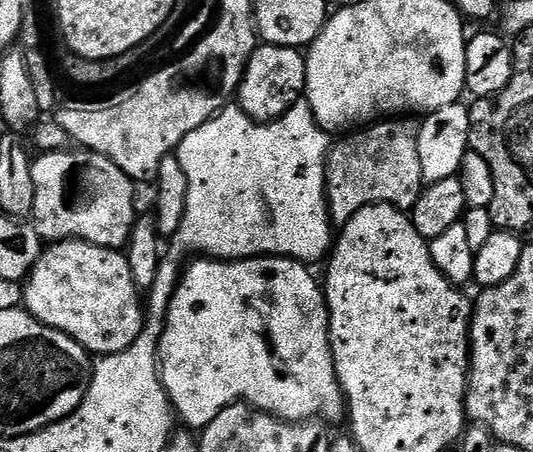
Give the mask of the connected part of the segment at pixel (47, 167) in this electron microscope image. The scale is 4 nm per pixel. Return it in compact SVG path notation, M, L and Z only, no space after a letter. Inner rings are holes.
M74 150L45 151L34 156L31 163L33 177L33 226L40 240L61 243L68 239L80 239L98 247L123 249L131 237L131 229L137 222L135 215L136 184L111 159L84 150L74 155Z

